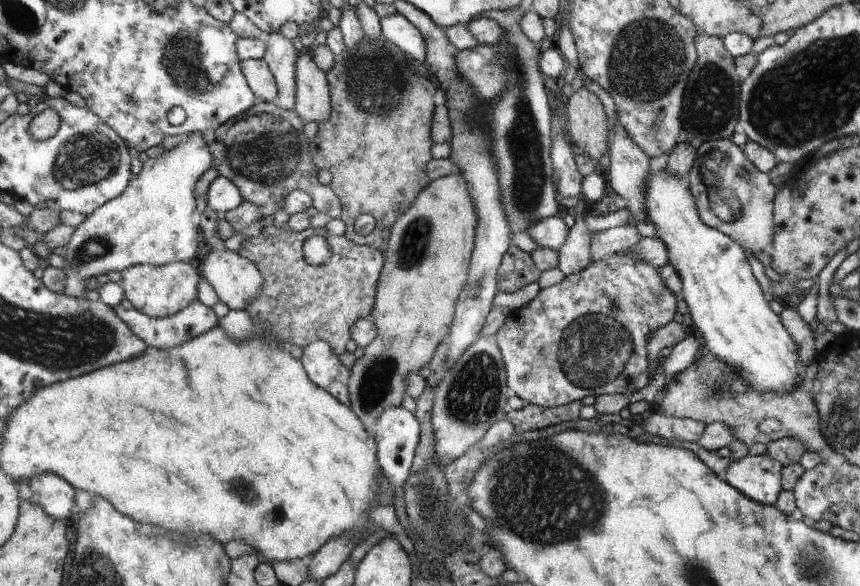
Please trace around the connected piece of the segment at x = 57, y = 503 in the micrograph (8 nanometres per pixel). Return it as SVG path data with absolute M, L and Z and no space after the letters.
M42 473L19 482L23 500L42 505L52 516L70 521L77 508L76 487L56 473Z

